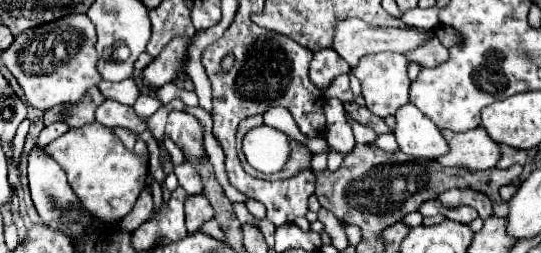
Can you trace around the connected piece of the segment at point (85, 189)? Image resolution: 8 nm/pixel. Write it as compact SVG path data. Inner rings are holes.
M99 122L83 128L71 128L43 150L65 170L69 184L79 198L81 212L93 214L91 218L95 218L99 224L115 226L119 220L123 220L123 216L133 210L135 200L149 176L147 158L127 150L115 132Z

